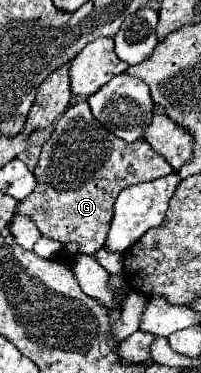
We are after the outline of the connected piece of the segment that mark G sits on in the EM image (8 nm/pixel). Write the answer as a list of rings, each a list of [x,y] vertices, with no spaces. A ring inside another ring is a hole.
[[[78,102],[58,120],[54,134],[44,144],[34,168],[38,180],[30,196],[18,204],[18,214],[30,216],[40,234],[60,244],[76,242],[80,254],[94,254],[104,246],[116,196],[138,182],[168,176],[172,166],[152,150],[146,140],[128,144],[112,136],[90,112],[88,102]],[[134,154],[134,162],[132,162]]]

